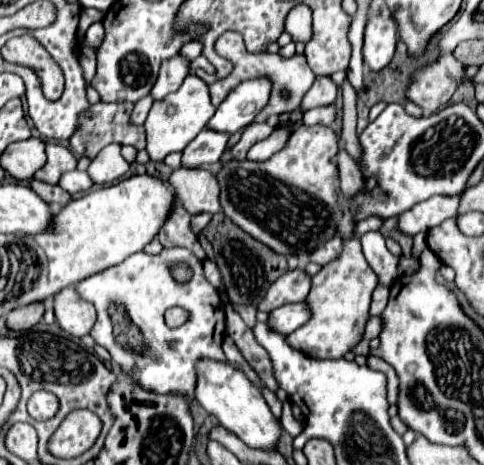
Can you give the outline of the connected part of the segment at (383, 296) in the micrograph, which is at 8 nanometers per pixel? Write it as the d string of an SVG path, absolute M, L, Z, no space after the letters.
M378 284L377 287L378 288L375 288L372 294L372 302L370 306L371 317L380 315L385 309L389 299L390 289L381 286L381 284Z

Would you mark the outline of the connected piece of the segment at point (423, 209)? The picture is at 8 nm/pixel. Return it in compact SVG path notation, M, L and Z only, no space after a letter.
M463 192L455 194L453 198L433 196L425 202L417 204L415 208L411 208L399 216L399 230L405 234L411 234L411 236L431 230L433 226L441 224L449 216L457 214L457 206L459 206L461 196L463 196Z

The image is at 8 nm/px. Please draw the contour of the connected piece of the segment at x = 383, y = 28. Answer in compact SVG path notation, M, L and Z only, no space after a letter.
M381 10L371 12L365 26L365 44L363 44L363 62L371 72L383 70L395 52L397 28L391 16L385 16Z

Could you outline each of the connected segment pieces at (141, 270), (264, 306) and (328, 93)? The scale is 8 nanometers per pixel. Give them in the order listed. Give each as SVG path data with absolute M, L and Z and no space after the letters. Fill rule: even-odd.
M169 248L157 256L135 252L125 258L121 264L101 270L89 278L83 278L75 284L75 290L81 298L91 302L97 308L97 322L91 330L95 342L109 350L113 360L121 364L121 370L131 372L133 380L145 386L147 390L167 394L179 392L187 394L193 400L195 390L195 362L199 358L225 360L221 342L225 334L225 312L217 290L203 278L201 262L185 248ZM187 262L193 276L187 282L177 282L173 278L171 266ZM111 306L121 306L131 322L139 328L141 350L133 350L117 342L113 332L113 320L109 316ZM167 308L185 308L189 310L189 320L181 328L167 328L163 314ZM219 322L219 324L217 324Z
M299 268L283 274L267 290L265 298L259 304L259 310L271 312L271 310L275 310L283 304L289 304L289 302L303 302L309 294L309 282L311 282L311 276Z
M317 76L313 86L309 88L309 92L305 94L301 108L303 110L311 110L315 106L327 106L333 104L337 98L337 84L329 78L329 76Z

